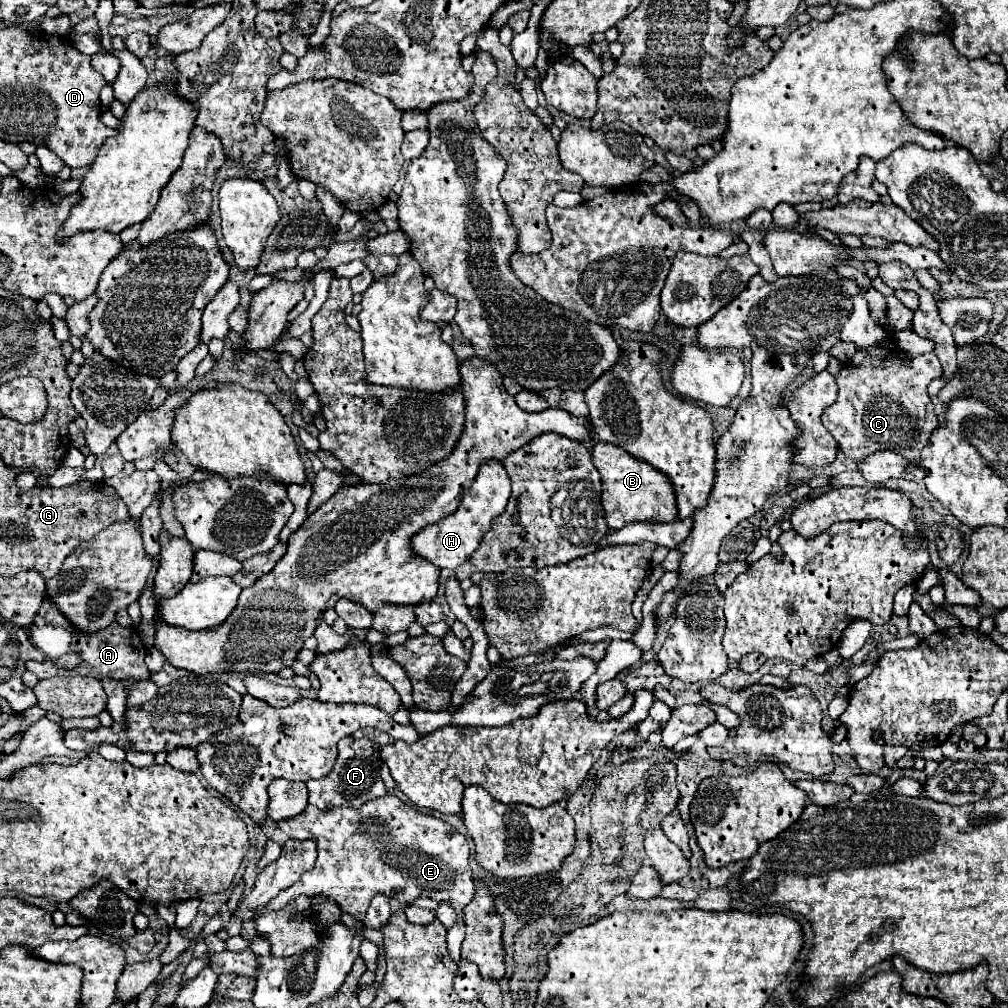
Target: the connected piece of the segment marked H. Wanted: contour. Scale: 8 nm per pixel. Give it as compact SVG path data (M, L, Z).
M496 460L486 462L480 468L468 494L462 498L458 510L452 516L442 518L438 524L422 528L412 538L414 552L418 552L422 558L428 558L438 568L452 568L452 570L458 568L460 564L470 560L474 550L480 546L484 534L490 530L492 520L506 510L508 500L510 500L510 478L506 476L502 462L496 462Z

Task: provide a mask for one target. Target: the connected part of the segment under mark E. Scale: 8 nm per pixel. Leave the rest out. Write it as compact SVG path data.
M386 794L382 798L374 798L366 804L362 804L360 808L318 810L316 806L308 804L306 810L300 812L298 816L278 822L278 828L294 840L316 840L318 864L314 864L314 868L308 874L304 874L296 884L282 890L274 900L270 900L268 904L262 904L258 910L254 910L254 918L268 914L268 912L282 910L290 904L290 900L294 900L298 896L324 894L324 896L336 900L342 906L342 910L352 914L356 920L364 920L366 910L370 906L370 900L378 892L398 898L400 904L404 904L404 906L412 904L412 900L416 900L418 896L430 896L436 902L442 902L442 900L452 902L452 906L458 912L458 922L448 930L446 940L448 940L450 958L456 964L460 962L460 944L462 944L462 936L464 936L464 932L462 932L462 908L466 904L470 904L470 900L474 898L474 882L472 882L472 870L468 866L468 856L470 856L468 842L448 822L444 822L432 814L420 812L418 808L402 802L396 794Z

